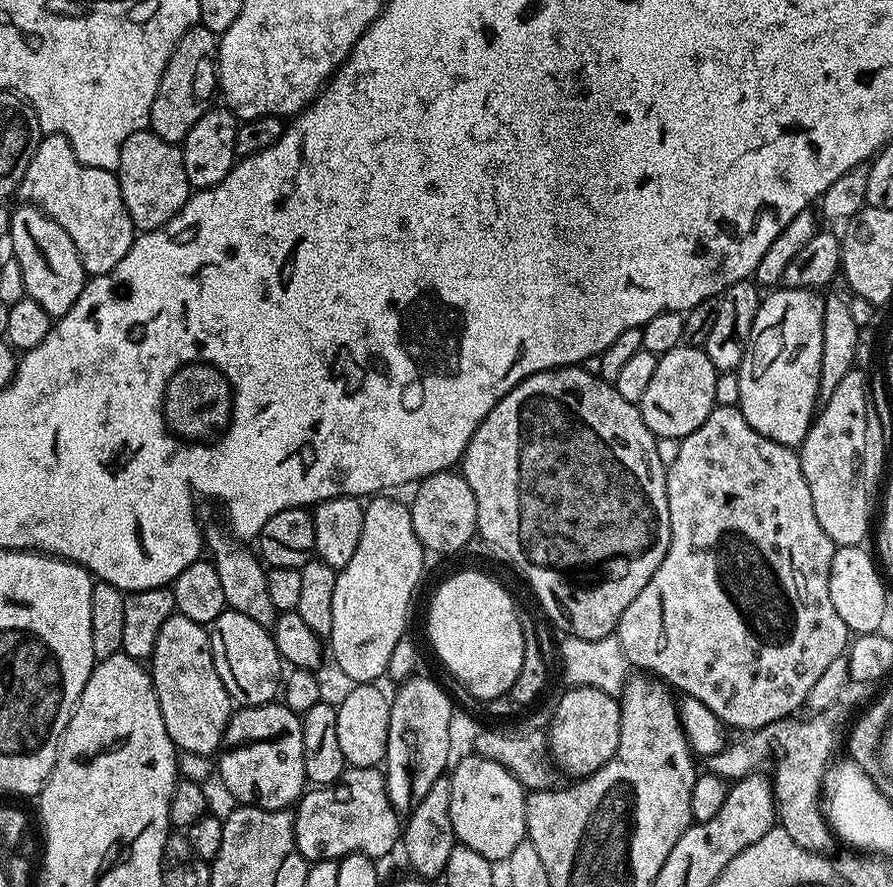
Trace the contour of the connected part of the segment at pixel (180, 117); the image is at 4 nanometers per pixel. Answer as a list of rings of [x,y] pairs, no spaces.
[[[193,26],[182,34],[178,46],[170,54],[170,62],[166,62],[166,70],[162,74],[162,82],[158,82],[158,94],[154,98],[154,106],[150,110],[147,127],[158,138],[179,145],[190,134],[190,126],[202,118],[208,109],[213,107],[212,95],[218,92],[218,36],[210,30]]]

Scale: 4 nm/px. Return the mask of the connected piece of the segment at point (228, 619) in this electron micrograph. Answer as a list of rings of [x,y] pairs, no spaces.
[[[226,610],[210,626],[214,666],[233,701],[240,706],[271,704],[282,688],[282,661],[271,631],[246,618],[246,614]]]

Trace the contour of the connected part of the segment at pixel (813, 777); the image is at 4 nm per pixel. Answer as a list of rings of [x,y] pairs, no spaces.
[[[835,707],[827,708],[824,712],[813,712],[805,715],[805,720],[796,720],[800,718],[789,718],[787,720],[779,720],[773,724],[768,724],[765,728],[757,728],[749,731],[741,740],[729,743],[722,751],[713,756],[707,757],[707,771],[714,773],[715,776],[721,776],[725,782],[735,782],[761,771],[763,764],[769,764],[772,767],[770,771],[770,779],[772,781],[772,794],[776,798],[776,814],[778,817],[779,827],[786,830],[786,834],[790,834],[790,838],[794,838],[794,842],[798,842],[798,846],[802,846],[811,852],[827,853],[828,847],[834,843],[834,835],[832,829],[829,828],[828,817],[825,809],[822,807],[822,793],[824,790],[823,780],[828,767],[834,760],[832,751],[836,748],[836,731],[840,728],[840,716],[836,713]]]

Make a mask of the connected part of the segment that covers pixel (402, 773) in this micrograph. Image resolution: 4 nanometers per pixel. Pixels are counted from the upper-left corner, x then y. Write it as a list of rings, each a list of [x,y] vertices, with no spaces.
[[[414,674],[399,685],[390,700],[390,730],[384,781],[388,797],[398,814],[407,814],[422,802],[430,786],[445,775],[449,749],[449,725],[454,711],[452,700],[432,680]]]

